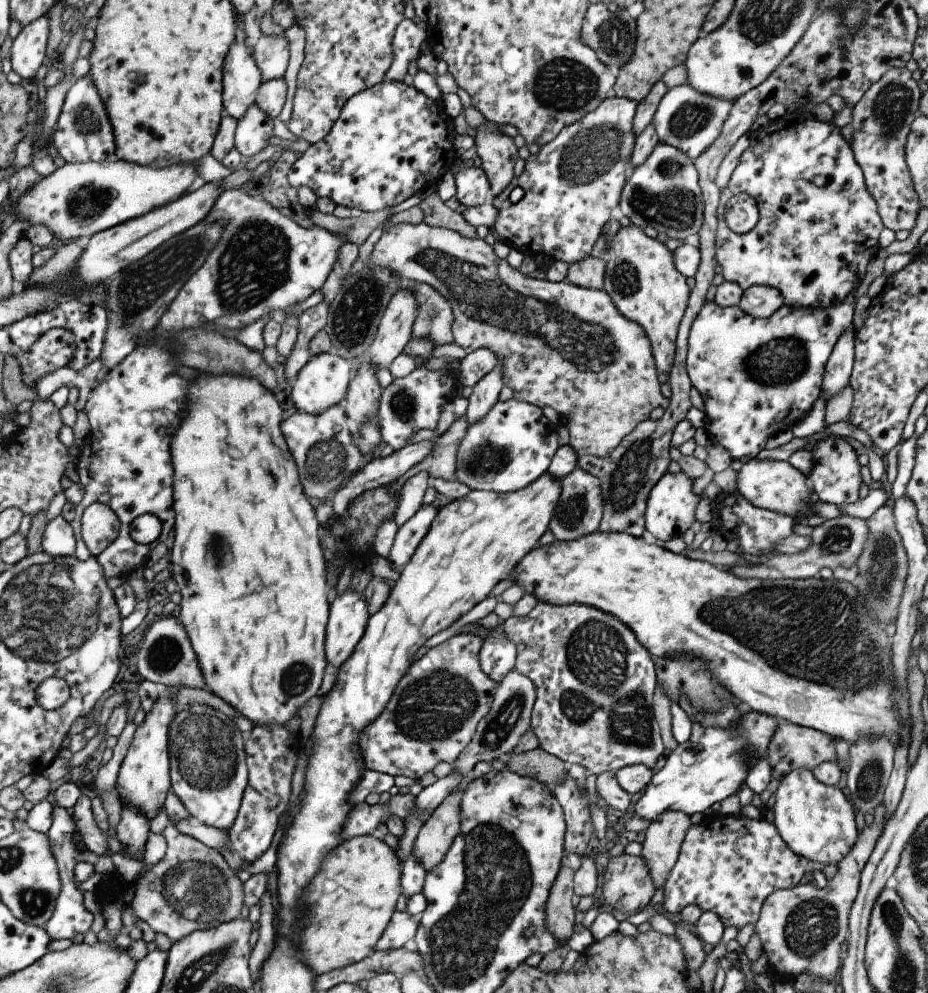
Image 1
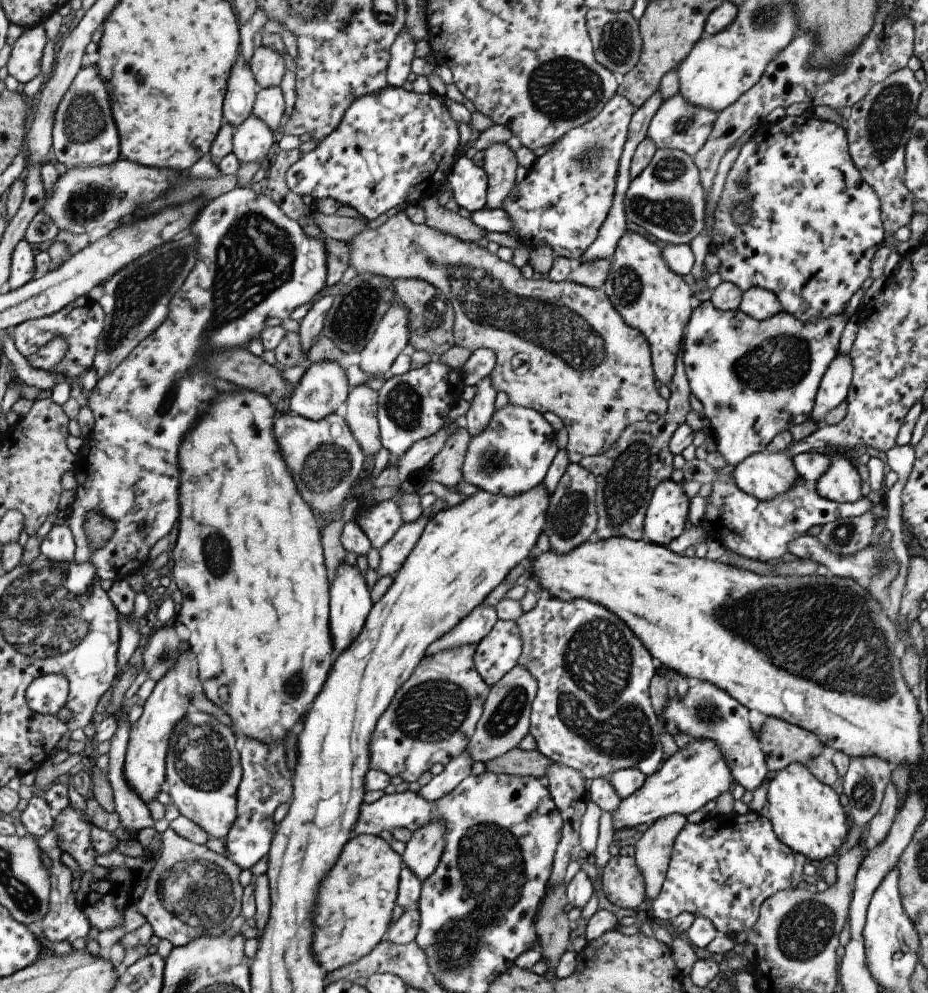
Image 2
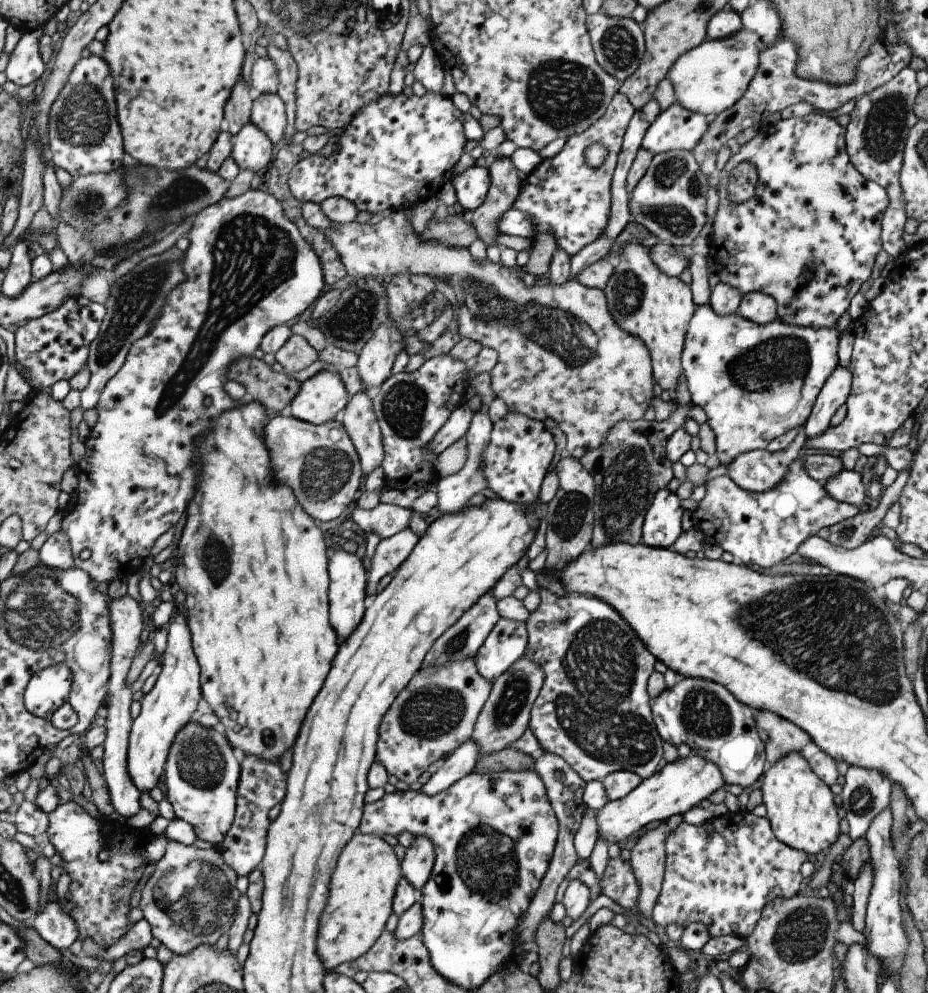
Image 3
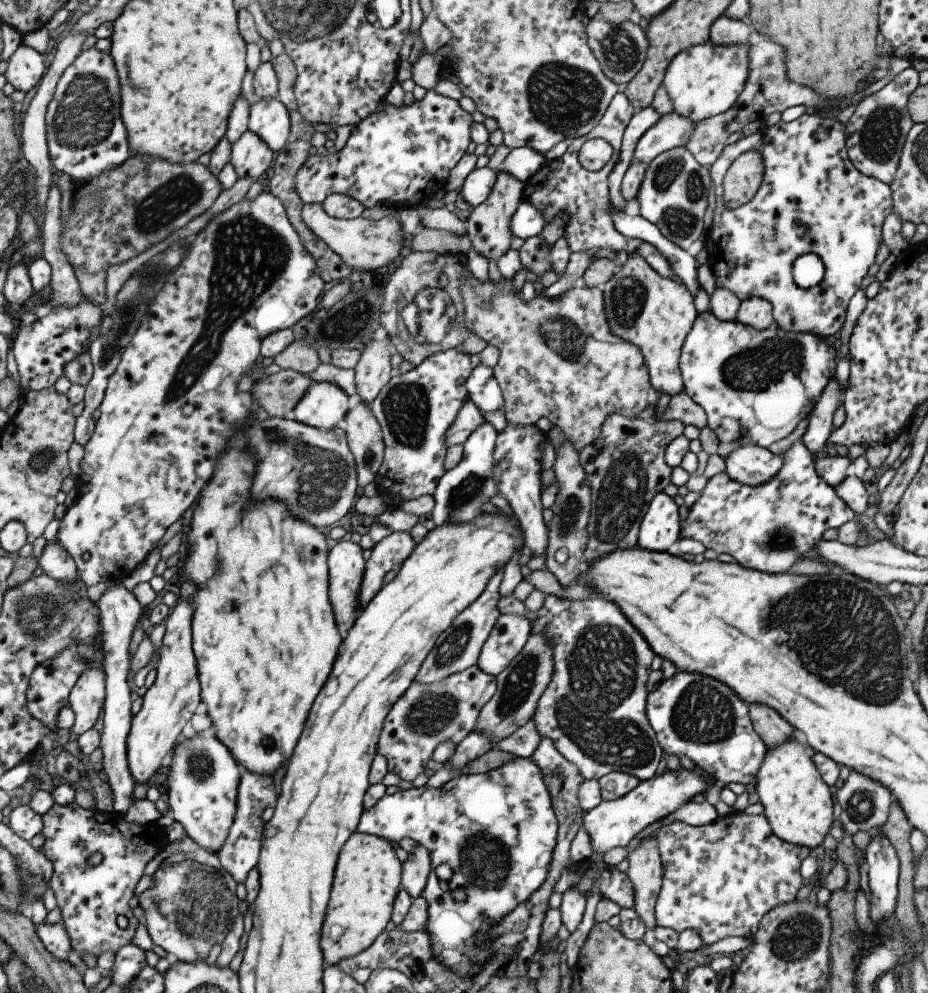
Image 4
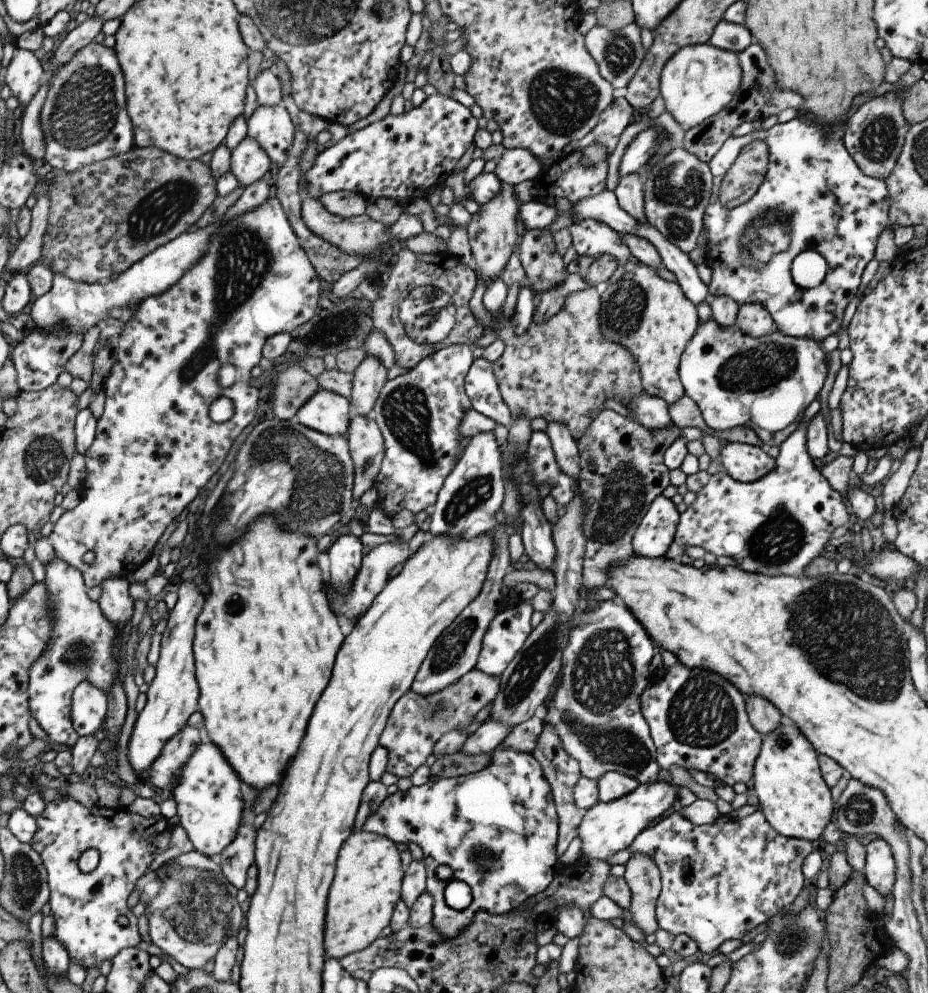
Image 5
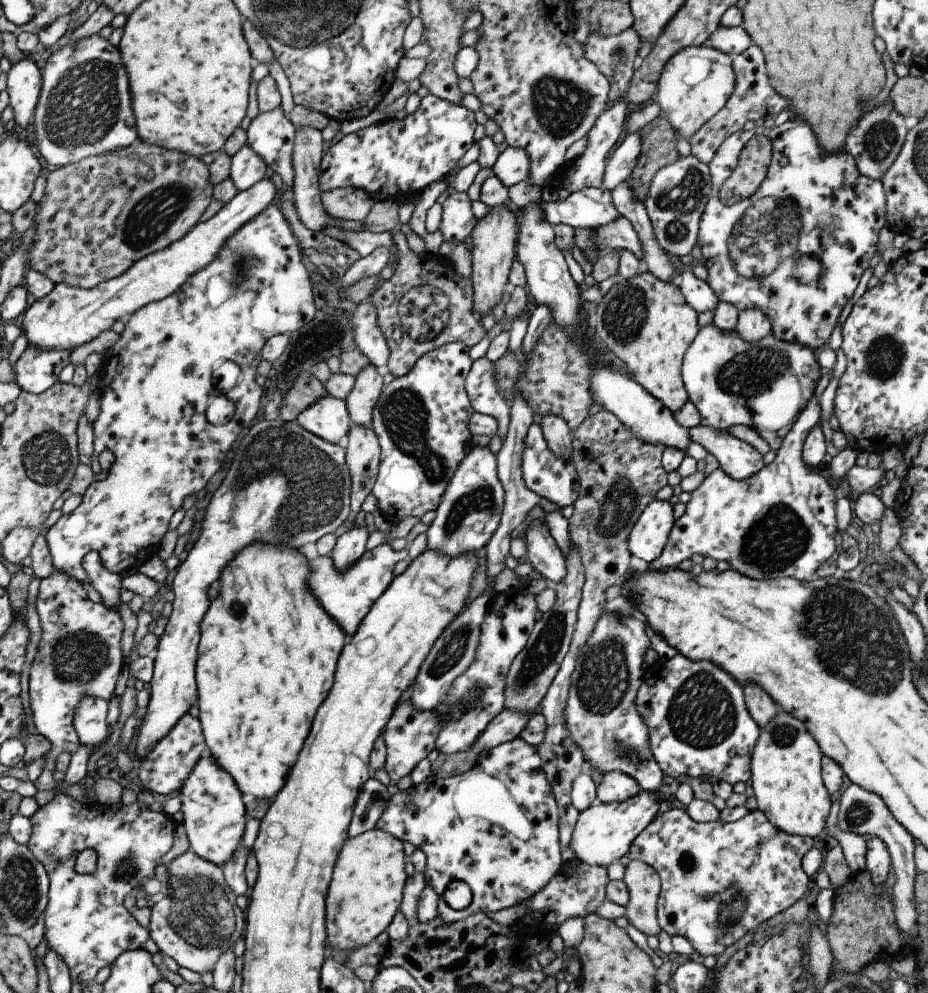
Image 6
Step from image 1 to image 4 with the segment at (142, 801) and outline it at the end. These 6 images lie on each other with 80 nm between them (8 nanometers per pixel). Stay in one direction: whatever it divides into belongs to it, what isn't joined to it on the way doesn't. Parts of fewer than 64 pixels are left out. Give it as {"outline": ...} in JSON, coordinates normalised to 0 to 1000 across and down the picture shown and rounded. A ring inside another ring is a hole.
{"outline":[[[206,603],[191,605],[184,618],[175,626],[178,635],[167,672],[167,685],[153,700],[151,715],[142,720],[136,741],[136,768],[140,780],[145,789],[158,793],[157,789],[163,781],[179,769],[191,744],[195,741],[195,733],[202,729],[216,707],[216,691],[206,647],[207,606]]]}

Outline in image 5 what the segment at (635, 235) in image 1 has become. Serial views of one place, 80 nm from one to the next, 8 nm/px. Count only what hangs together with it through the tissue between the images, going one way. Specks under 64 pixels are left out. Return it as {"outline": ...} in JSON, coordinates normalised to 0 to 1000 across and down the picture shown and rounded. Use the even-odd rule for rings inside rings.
{"outline":[[[681,263],[669,279],[654,286],[647,297],[647,333],[653,341],[672,348],[686,364],[690,373],[692,393],[704,400],[713,401],[720,408],[737,398],[737,391],[731,380],[731,365],[738,346],[747,338],[752,321],[749,307],[738,300],[730,285],[712,281],[696,266]]]}

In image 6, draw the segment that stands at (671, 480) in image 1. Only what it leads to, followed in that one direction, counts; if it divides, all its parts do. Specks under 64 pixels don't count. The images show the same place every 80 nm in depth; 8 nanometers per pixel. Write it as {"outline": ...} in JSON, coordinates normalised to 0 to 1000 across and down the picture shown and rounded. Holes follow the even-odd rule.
{"outline":[[[704,503],[691,515],[676,541],[680,560],[697,567],[708,563],[716,554],[725,527],[721,506]]]}

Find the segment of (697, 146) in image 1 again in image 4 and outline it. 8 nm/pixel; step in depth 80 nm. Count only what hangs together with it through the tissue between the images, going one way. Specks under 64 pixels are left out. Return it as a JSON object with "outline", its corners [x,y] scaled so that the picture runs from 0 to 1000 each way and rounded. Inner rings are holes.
{"outline":[[[727,112],[712,116],[710,121],[698,129],[682,150],[680,164],[695,164],[705,157],[727,148],[736,148],[751,124],[731,116]]]}

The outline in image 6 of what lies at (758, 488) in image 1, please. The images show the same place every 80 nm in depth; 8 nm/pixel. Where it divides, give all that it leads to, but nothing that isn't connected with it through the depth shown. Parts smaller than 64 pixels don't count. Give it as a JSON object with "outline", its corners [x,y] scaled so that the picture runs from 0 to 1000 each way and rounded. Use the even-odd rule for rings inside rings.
{"outline":[[[751,428],[740,432],[741,440],[766,456],[774,470],[789,482],[803,483],[823,470],[821,458],[802,444],[790,441],[780,432]]]}

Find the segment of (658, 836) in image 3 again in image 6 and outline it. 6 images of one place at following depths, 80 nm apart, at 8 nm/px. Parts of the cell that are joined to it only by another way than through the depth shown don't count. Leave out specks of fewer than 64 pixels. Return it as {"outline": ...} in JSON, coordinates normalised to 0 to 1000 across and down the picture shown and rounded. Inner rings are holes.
{"outline":[[[682,865],[672,873],[670,887],[677,896],[677,907],[672,912],[675,926],[696,943],[708,943],[712,938],[707,927],[710,882],[694,867]]]}

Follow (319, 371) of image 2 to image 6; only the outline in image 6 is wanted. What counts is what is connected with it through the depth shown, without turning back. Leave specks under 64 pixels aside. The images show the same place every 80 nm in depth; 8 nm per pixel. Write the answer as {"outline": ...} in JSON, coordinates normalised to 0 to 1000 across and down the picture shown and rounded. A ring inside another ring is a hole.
{"outline":[[[350,398],[324,414],[319,426],[335,437],[356,446],[370,446],[378,430],[371,403]]]}

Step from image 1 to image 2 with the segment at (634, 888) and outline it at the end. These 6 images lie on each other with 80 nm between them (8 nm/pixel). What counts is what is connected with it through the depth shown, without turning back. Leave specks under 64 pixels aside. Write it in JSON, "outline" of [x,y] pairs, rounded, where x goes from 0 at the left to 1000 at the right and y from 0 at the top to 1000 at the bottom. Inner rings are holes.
{"outline":[[[657,862],[648,886],[652,904],[667,914],[682,916],[696,907],[693,883],[680,862]]]}

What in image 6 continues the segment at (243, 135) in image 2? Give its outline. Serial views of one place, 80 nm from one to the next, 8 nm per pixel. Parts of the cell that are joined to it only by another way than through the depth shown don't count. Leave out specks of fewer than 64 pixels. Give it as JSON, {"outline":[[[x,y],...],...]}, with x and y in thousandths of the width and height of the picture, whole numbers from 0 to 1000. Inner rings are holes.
{"outline":[[[264,144],[248,159],[246,178],[251,182],[256,192],[263,192],[265,189],[273,187],[278,181],[281,181],[286,177],[286,171],[288,171],[288,166]]]}

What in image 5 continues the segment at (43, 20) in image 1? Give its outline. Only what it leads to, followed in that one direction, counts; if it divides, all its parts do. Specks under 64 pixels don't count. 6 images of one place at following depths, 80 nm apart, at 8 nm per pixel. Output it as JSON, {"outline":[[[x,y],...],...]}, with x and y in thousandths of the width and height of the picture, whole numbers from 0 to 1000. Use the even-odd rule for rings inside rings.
{"outline":[[[20,49],[6,68],[5,84],[13,89],[13,95],[19,99],[20,105],[29,109],[47,86],[50,75],[38,52]]]}

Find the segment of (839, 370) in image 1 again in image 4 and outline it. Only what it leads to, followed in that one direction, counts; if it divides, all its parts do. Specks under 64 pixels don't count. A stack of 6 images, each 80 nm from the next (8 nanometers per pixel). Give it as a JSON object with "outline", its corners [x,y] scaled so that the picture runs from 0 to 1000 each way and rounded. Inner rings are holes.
{"outline":[[[899,379],[895,380],[872,414],[872,422],[863,443],[875,457],[889,449],[890,439],[898,432],[895,420],[900,411],[905,408],[904,403],[907,397],[907,389],[904,389]]]}

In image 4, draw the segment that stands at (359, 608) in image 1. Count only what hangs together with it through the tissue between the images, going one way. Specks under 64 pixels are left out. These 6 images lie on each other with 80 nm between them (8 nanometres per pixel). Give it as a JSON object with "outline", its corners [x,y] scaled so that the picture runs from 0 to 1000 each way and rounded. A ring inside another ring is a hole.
{"outline":[[[364,544],[360,549],[351,558],[355,606],[362,630],[378,630],[388,615],[386,596],[392,579],[391,555],[377,544]]]}

